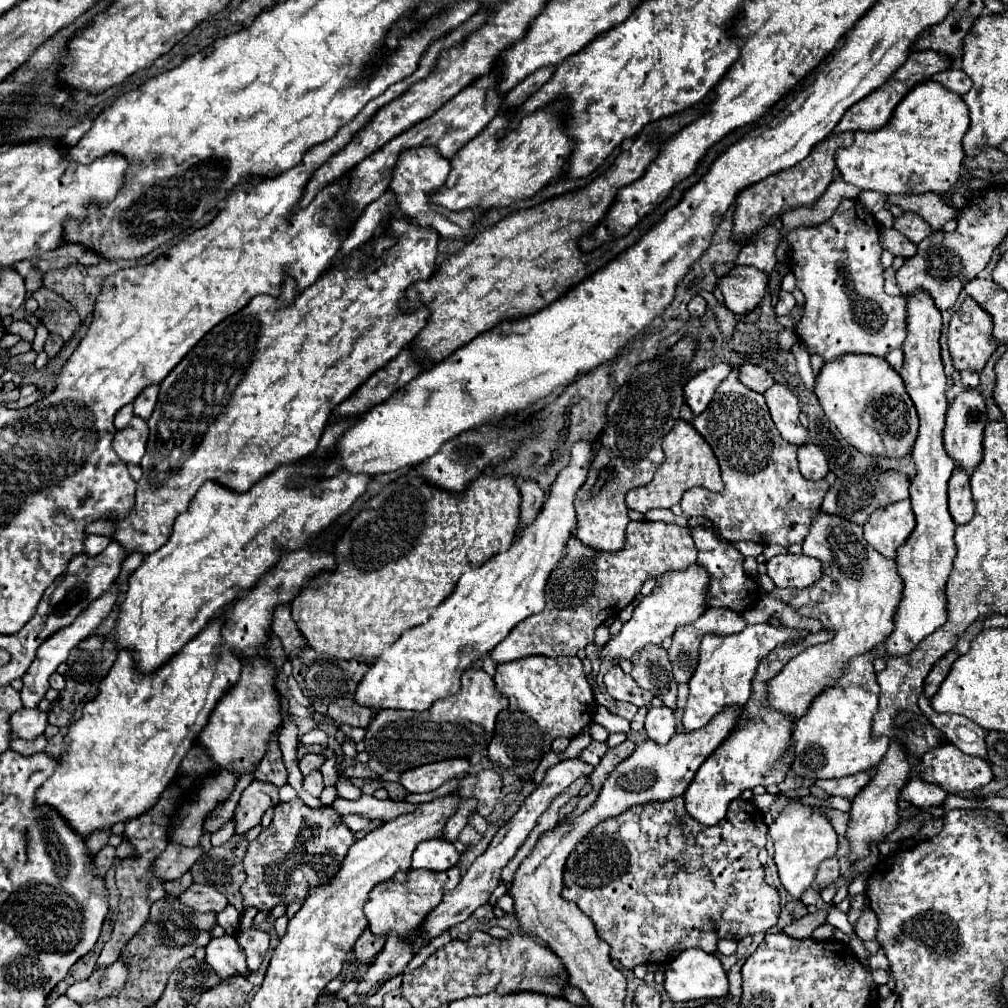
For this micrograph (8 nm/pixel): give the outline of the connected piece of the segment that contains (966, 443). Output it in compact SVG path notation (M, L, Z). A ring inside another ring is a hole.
M976 388L962 392L954 400L954 404L948 408L946 428L944 428L944 448L952 456L956 466L960 466L966 472L976 468L982 462L982 434L984 434L986 424L988 424L986 402Z

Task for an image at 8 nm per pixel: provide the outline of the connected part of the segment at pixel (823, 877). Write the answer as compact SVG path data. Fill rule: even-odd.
M832 856L828 860L824 860L816 872L816 882L820 888L826 888L828 884L832 884L836 878L840 876L840 864L838 864L838 856Z

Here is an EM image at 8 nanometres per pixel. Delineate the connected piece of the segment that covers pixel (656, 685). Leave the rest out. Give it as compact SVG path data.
M648 644L644 652L632 656L630 676L654 696L658 696L668 708L676 708L676 690L678 682L672 676L672 664L668 652L658 644Z

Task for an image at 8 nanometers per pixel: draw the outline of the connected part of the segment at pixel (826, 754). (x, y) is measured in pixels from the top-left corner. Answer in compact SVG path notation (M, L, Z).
M876 650L856 656L848 662L848 672L840 676L834 688L826 688L794 724L796 758L792 770L800 778L842 778L874 768L888 752L888 736L872 734L872 718L878 712L878 684L872 662L880 656Z

